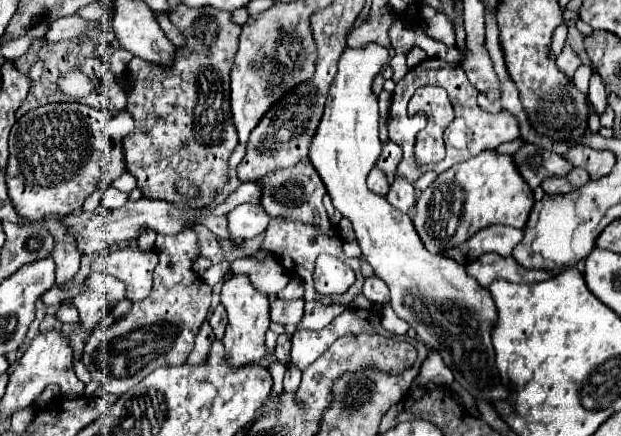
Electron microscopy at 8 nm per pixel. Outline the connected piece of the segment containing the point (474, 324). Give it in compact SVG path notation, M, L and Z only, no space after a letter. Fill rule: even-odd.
M371 42L365 48L345 48L341 60L339 60L339 72L335 76L335 82L329 90L329 96L325 100L323 118L315 130L315 138L311 138L309 146L309 160L319 172L327 194L331 196L333 206L351 220L355 238L363 250L363 256L373 266L375 274L389 286L391 290L391 308L399 318L403 318L409 326L415 328L417 336L435 352L441 354L443 362L451 368L455 374L455 380L473 396L481 396L485 400L499 400L507 396L507 386L501 384L499 374L495 370L495 352L491 344L491 328L497 320L497 310L491 300L491 294L485 286L481 286L475 278L471 278L465 272L463 264L457 264L453 258L435 256L429 254L407 214L395 210L383 196L371 192L365 184L367 174L375 166L375 160L381 154L381 140L377 132L379 124L379 112L377 112L377 98L371 92L371 82L377 76L377 72L383 70L383 66L389 60L387 48Z

